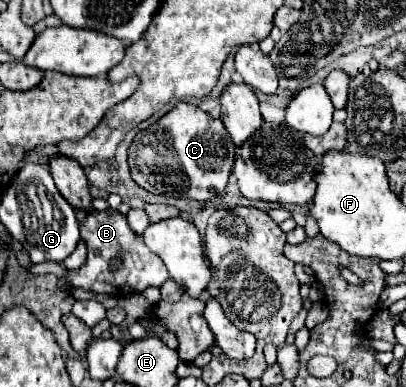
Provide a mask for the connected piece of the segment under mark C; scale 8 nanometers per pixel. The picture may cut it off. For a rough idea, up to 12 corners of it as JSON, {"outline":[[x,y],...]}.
{"outline":[[177,103],[129,147],[153,195],[209,201],[235,145],[221,119]]}

